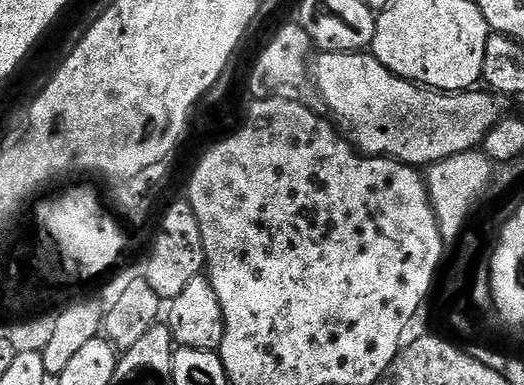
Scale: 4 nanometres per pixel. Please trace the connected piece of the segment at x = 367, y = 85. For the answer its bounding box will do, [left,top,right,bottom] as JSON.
[309,50,501,166]

